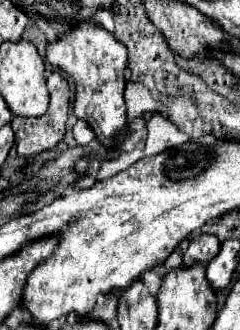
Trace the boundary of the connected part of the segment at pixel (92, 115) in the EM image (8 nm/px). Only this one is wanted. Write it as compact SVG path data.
M83 21L71 31L59 35L57 41L47 43L47 61L63 69L73 79L75 83L73 113L93 127L101 143L111 143L117 131L121 131L125 125L125 101L123 101L125 69L127 69L125 45L121 45L101 25Z

